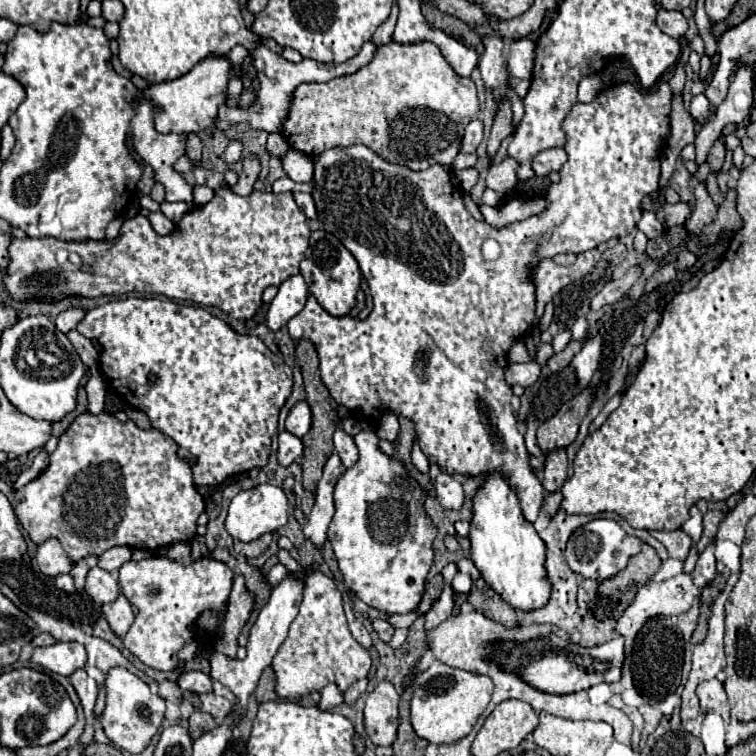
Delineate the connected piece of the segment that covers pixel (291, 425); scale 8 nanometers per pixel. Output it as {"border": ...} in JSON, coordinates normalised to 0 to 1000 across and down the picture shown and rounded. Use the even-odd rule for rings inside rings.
{"border":[[[393,533],[377,557],[377,570],[388,573],[390,578],[403,578],[409,567],[411,567],[411,541],[406,533]]]}

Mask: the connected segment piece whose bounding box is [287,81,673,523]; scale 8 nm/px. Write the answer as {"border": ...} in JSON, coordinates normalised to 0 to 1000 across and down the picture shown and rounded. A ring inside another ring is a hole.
{"border":[[[874,107],[869,110],[864,118],[843,118],[837,115],[835,110],[821,110],[821,112],[813,112],[798,123],[792,123],[782,136],[763,136],[753,152],[747,155],[745,160],[745,173],[749,179],[749,189],[746,193],[753,210],[750,216],[742,221],[739,231],[742,231],[742,239],[737,245],[729,245],[721,255],[721,263],[726,266],[726,274],[724,279],[718,279],[716,284],[708,284],[708,287],[700,287],[694,292],[687,292],[687,295],[679,295],[663,306],[652,303],[649,298],[644,295],[634,295],[628,292],[620,279],[615,276],[615,269],[612,269],[612,258],[610,258],[610,250],[599,242],[597,237],[597,224],[591,218],[570,218],[567,224],[562,226],[546,226],[541,221],[533,221],[533,218],[522,218],[522,216],[515,216],[509,213],[507,208],[501,208],[496,200],[491,200],[488,194],[483,192],[464,192],[464,194],[443,194],[443,197],[433,197],[427,202],[422,202],[414,213],[417,218],[417,229],[414,229],[414,263],[417,263],[417,274],[419,274],[419,282],[422,282],[422,292],[430,298],[430,306],[440,308],[446,316],[451,316],[451,321],[464,332],[464,337],[472,343],[475,353],[479,360],[479,365],[484,369],[491,392],[493,394],[493,409],[491,417],[483,422],[483,425],[475,425],[474,421],[464,419],[438,419],[419,398],[417,393],[409,388],[406,393],[406,401],[401,406],[401,411],[396,417],[390,417],[382,427],[380,427],[380,435],[382,435],[382,443],[396,451],[396,448],[409,448],[417,454],[417,462],[419,462],[419,470],[422,470],[422,478],[425,478],[425,501],[430,507],[430,512],[435,515],[438,525],[448,533],[448,536],[456,536],[462,538],[464,544],[475,546],[478,552],[491,552],[491,554],[501,554],[501,544],[520,544],[522,549],[533,549],[533,552],[541,552],[546,560],[549,560],[549,573],[552,573],[552,581],[557,586],[557,594],[560,599],[565,602],[567,610],[575,610],[581,612],[583,623],[594,626],[594,628],[631,628],[631,626],[652,626],[652,623],[663,623],[663,626],[673,626],[673,636],[676,636],[676,644],[679,649],[684,652],[687,663],[689,663],[689,673],[692,673],[692,681],[697,689],[708,692],[710,684],[713,684],[713,676],[718,671],[718,663],[721,663],[721,647],[716,642],[716,636],[705,628],[702,618],[700,618],[700,599],[694,594],[694,583],[692,583],[692,575],[687,573],[684,567],[684,554],[679,549],[679,541],[676,541],[676,512],[668,507],[668,499],[665,499],[665,488],[671,485],[671,464],[676,459],[676,451],[681,446],[689,446],[692,440],[697,440],[697,435],[705,433],[708,427],[708,380],[700,369],[700,356],[718,340],[731,340],[737,335],[771,335],[771,332],[779,332],[779,329],[787,329],[792,327],[795,321],[806,319],[808,313],[827,313],[832,311],[848,284],[851,284],[851,274],[848,274],[848,266],[853,258],[861,258],[861,255],[869,255],[872,250],[872,237],[874,237],[874,205],[877,205],[877,194],[888,179],[888,165],[885,165],[885,149],[888,149],[888,131],[890,131],[890,123],[888,123],[888,115],[882,107]],[[642,316],[655,316],[660,324],[663,324],[663,337],[660,343],[655,345],[644,345],[636,335],[636,324]]]}

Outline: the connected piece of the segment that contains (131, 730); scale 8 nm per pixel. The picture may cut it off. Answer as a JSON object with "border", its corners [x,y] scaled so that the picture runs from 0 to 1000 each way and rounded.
{"border":[[[165,882],[144,885],[136,906],[139,906],[139,914],[142,914],[142,925],[139,925],[139,938],[131,946],[131,956],[136,959],[139,972],[155,988],[160,988],[171,996],[187,996],[197,985],[200,975],[213,962],[216,943],[218,943],[218,927],[210,919],[202,919],[197,914],[194,903],[189,903],[181,893],[176,893]]]}

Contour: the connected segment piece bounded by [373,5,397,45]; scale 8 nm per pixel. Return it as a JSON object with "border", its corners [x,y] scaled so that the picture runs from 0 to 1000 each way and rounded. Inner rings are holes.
{"border":[[[525,7],[520,9],[515,25],[512,25],[507,33],[499,36],[499,41],[496,41],[496,46],[493,46],[493,57],[496,57],[496,60],[507,60],[507,57],[512,57],[512,54],[517,52],[517,46],[520,46],[522,30],[525,30]]]}

